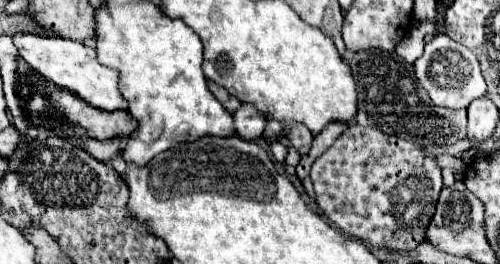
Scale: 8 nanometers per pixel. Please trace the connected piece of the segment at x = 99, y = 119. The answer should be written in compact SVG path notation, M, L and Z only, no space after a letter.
M45 83L49 87L49 95L53 95L53 103L69 115L71 123L81 123L85 131L97 135L97 139L109 139L109 135L125 135L133 133L133 119L127 111L97 111L97 107L89 107L89 103L81 103L77 95L71 91L61 91L61 87L53 87L53 83Z

